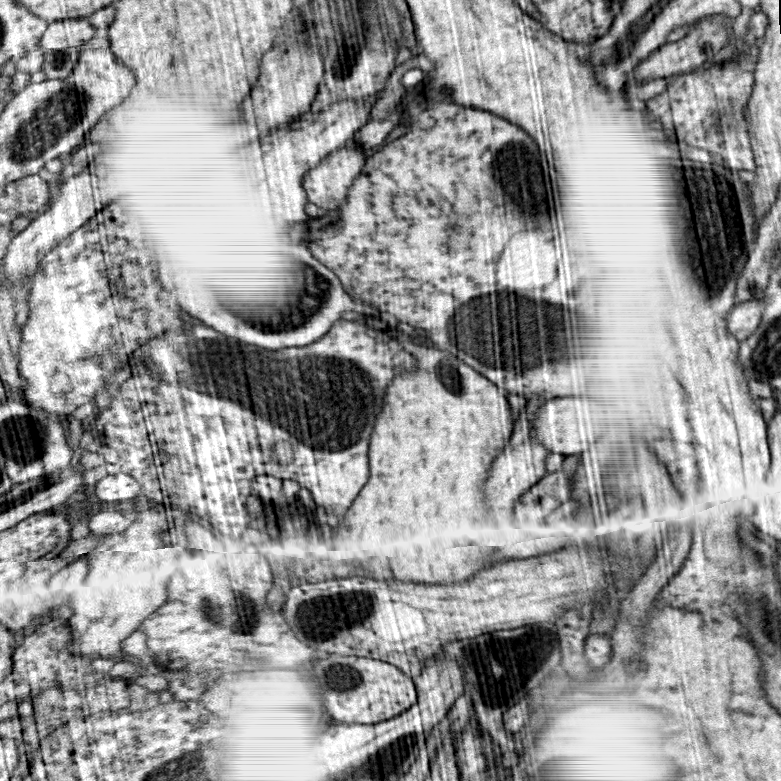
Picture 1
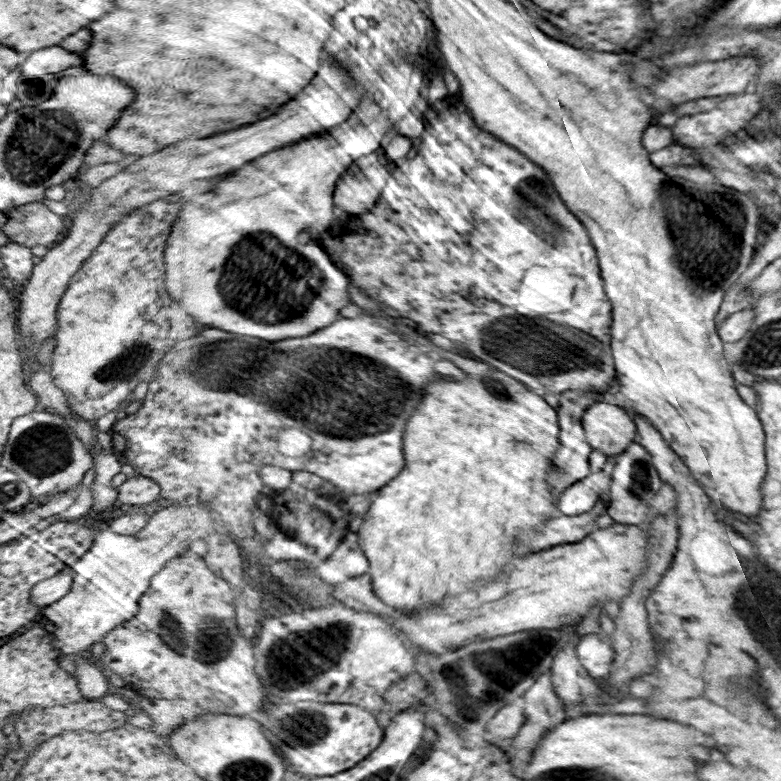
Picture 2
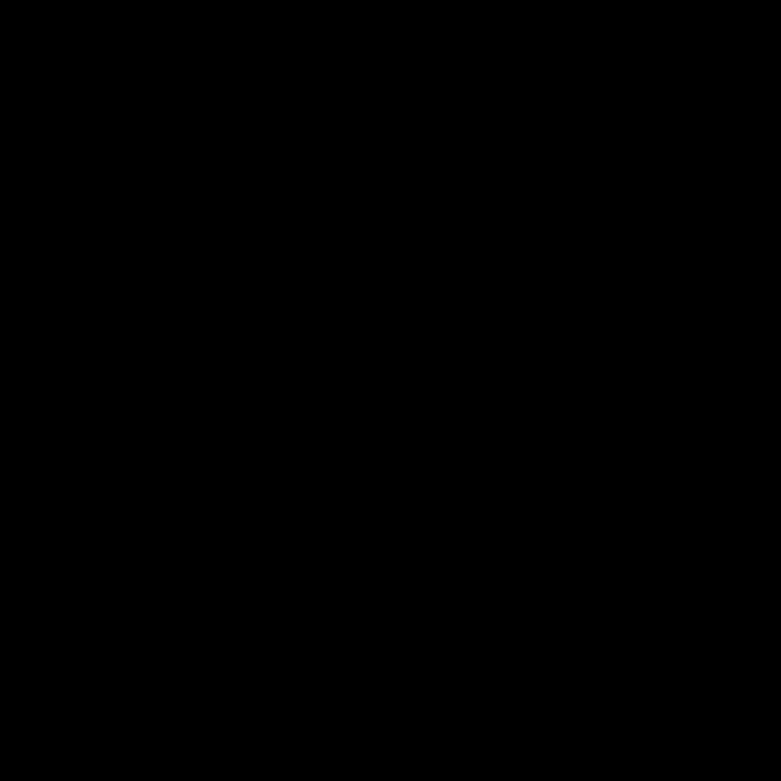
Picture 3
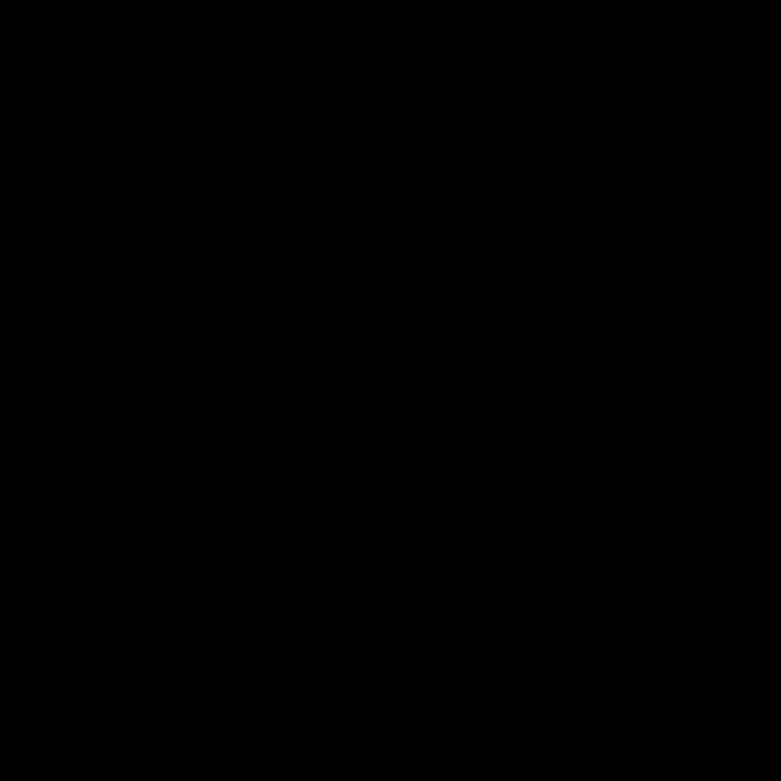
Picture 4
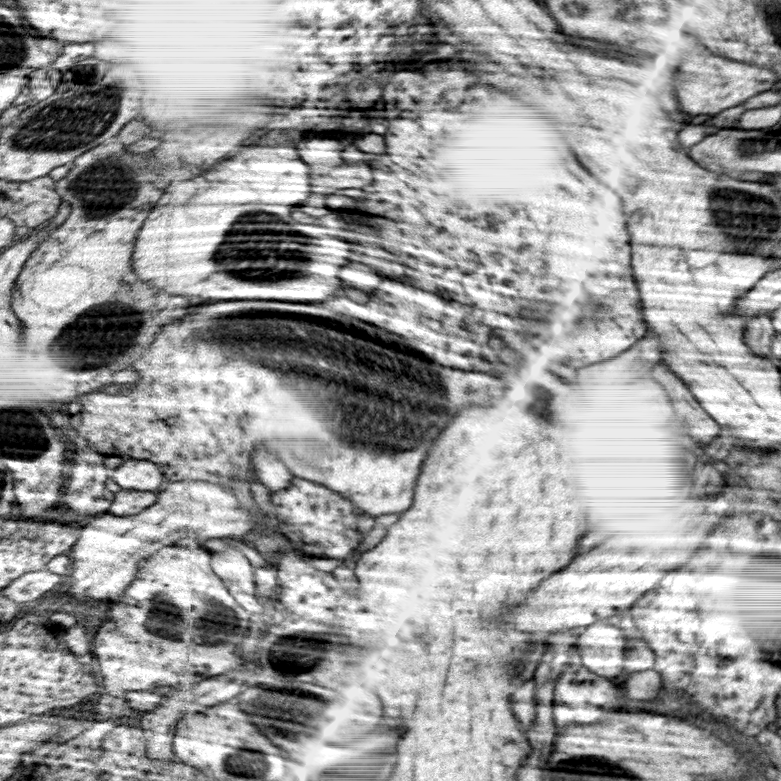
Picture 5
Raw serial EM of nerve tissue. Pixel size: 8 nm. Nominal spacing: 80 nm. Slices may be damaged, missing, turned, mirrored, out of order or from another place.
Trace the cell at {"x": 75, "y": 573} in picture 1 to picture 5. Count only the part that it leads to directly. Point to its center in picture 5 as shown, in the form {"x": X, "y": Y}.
{"x": 32, "y": 586}

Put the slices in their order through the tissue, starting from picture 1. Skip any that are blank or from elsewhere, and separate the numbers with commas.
1, 2, 5

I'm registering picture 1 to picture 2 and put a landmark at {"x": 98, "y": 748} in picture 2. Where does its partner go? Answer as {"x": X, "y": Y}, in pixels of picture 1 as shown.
{"x": 129, "y": 730}

